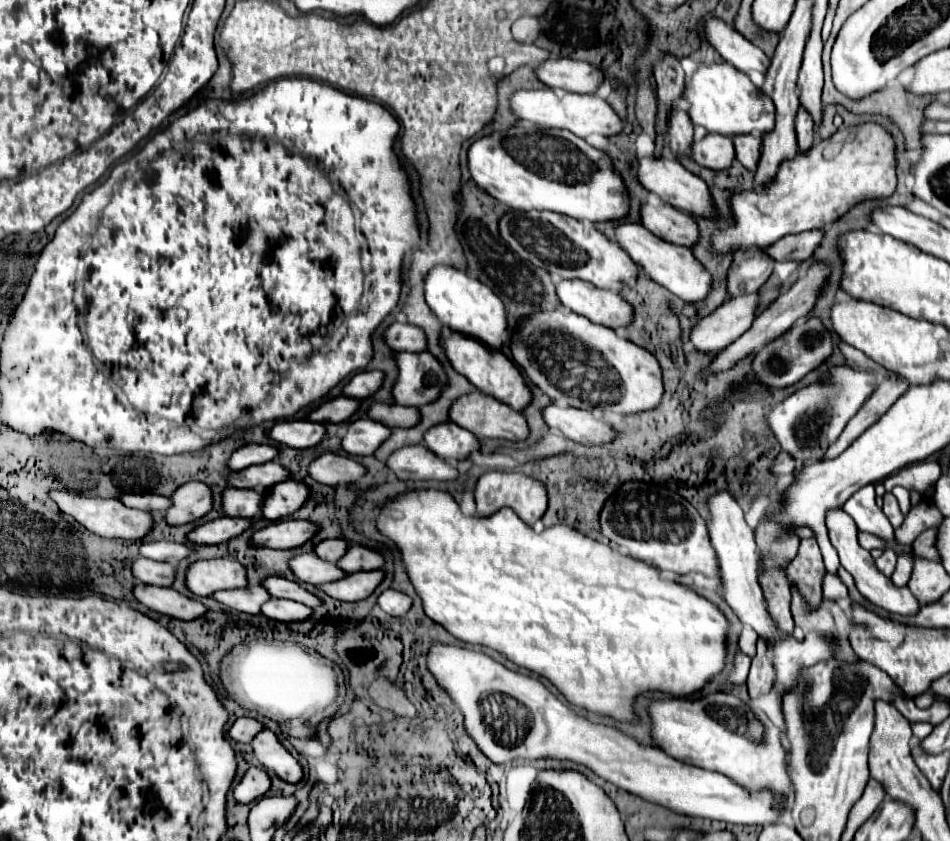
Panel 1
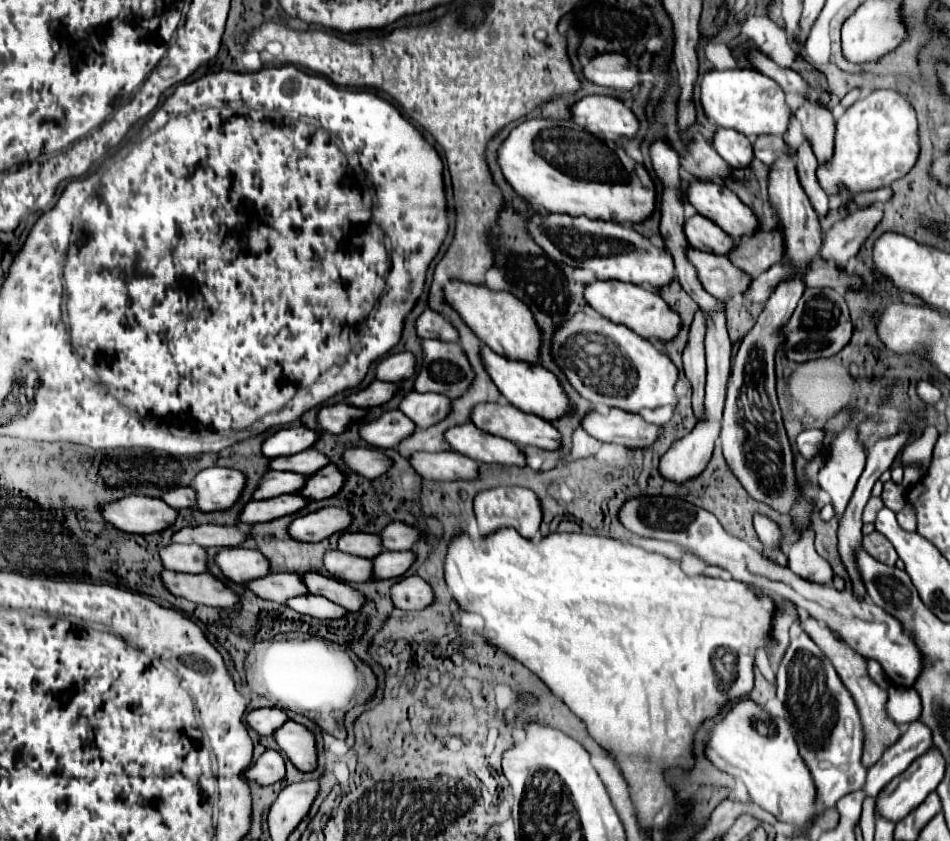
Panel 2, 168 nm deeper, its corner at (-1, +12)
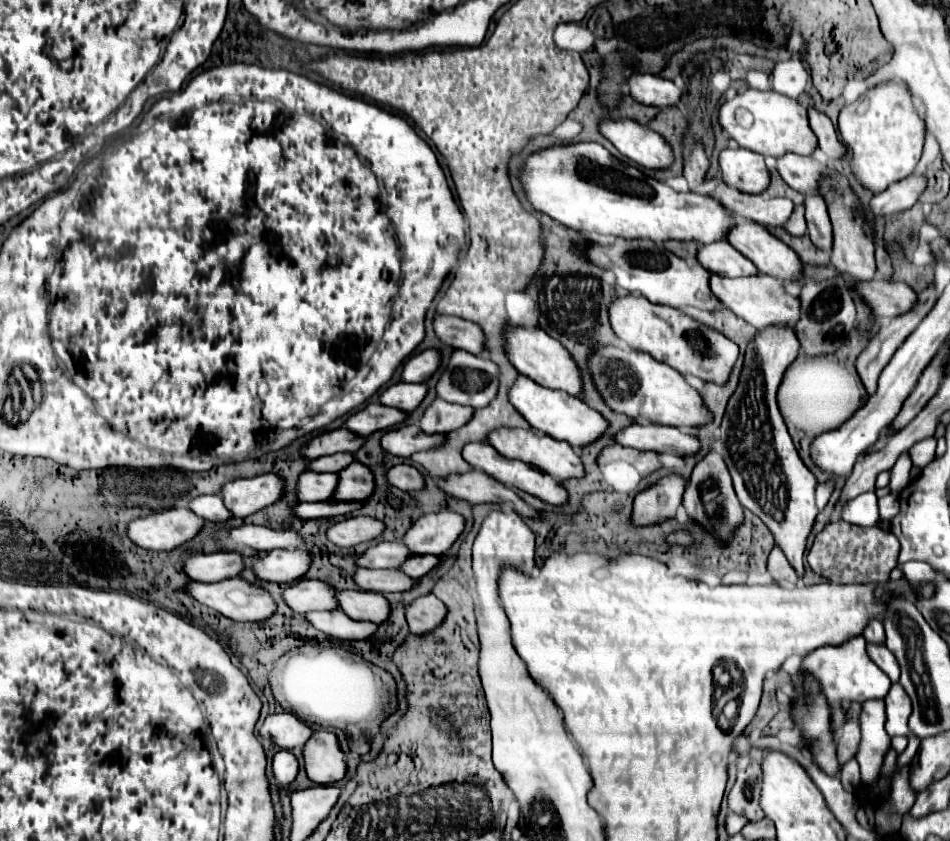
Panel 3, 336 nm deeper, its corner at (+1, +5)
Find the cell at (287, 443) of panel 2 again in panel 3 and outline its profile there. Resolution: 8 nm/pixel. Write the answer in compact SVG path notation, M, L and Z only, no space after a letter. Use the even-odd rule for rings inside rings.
M339 428L327 434L321 434L317 438L313 438L305 448L303 454L309 460L321 458L321 456L331 456L337 452L357 452L363 446L365 438L361 438L359 434L353 434L349 428Z

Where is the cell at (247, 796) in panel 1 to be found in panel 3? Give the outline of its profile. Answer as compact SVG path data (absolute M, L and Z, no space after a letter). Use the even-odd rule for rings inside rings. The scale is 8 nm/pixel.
M279 750L273 758L273 776L275 776L275 780L283 788L287 788L297 778L297 772L299 772L297 758L287 750Z

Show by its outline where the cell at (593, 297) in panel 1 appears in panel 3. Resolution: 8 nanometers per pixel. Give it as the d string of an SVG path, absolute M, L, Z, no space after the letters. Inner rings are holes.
M617 296L609 306L609 320L617 338L629 344L633 350L645 352L655 360L669 364L677 372L693 374L703 382L725 384L739 358L739 346L735 342L727 342L727 338L717 330L693 320L681 310L651 304L643 296Z

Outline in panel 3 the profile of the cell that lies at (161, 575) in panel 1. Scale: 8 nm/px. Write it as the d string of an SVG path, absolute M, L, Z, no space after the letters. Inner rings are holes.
M239 552L191 554L185 562L185 572L195 582L221 582L243 572L243 556Z

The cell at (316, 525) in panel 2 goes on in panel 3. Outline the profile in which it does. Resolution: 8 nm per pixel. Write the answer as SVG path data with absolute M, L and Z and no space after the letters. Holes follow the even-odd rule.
M351 516L343 522L331 524L331 528L327 530L327 536L335 546L353 548L357 544L371 542L371 540L379 538L383 534L383 530L385 530L385 522L381 522L377 518Z

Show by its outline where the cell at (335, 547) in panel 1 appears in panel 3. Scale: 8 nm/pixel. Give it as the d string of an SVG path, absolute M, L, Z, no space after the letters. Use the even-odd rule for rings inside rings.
M379 542L367 548L367 552L357 560L363 568L399 568L413 552L403 542Z

